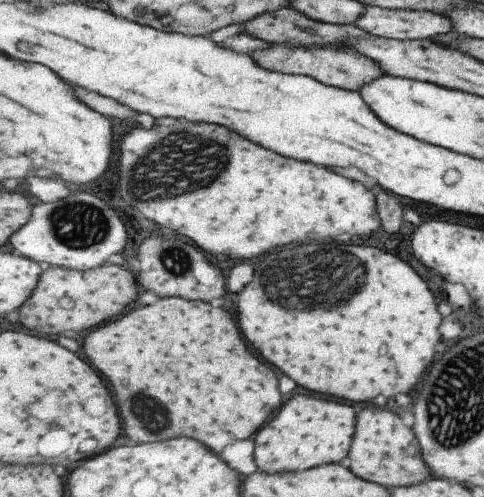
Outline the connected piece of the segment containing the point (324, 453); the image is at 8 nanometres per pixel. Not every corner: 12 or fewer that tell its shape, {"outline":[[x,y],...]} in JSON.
{"outline":[[289,400],[257,433],[261,470],[339,462],[352,446],[351,406]]}

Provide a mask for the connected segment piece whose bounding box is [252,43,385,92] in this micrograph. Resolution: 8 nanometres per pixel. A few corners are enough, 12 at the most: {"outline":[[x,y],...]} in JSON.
{"outline":[[273,43],[263,68],[351,92],[385,76],[349,50]]}

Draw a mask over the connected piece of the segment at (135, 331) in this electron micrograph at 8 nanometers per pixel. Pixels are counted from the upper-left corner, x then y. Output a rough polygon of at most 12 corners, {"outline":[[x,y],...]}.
{"outline":[[163,298],[83,346],[131,440],[221,452],[283,404],[223,308]]}

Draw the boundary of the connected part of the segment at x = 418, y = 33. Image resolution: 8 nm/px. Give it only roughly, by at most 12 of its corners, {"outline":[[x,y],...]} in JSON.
{"outline":[[368,5],[355,26],[376,37],[427,40],[453,32],[431,11]]}

